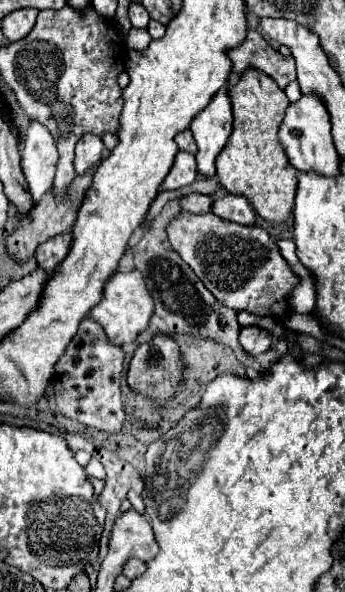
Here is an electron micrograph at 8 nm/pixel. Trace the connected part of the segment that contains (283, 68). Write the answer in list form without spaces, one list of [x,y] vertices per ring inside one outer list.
[[[249,28],[245,42],[233,48],[229,58],[235,74],[241,74],[245,68],[257,68],[269,74],[279,88],[285,88],[295,80],[295,60],[275,50],[255,28]]]

